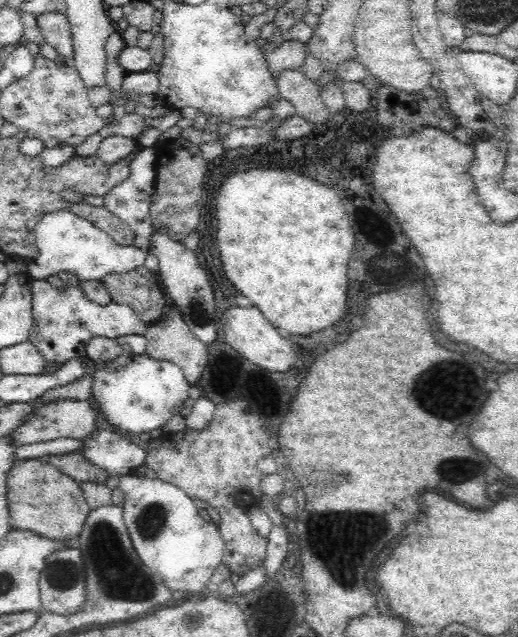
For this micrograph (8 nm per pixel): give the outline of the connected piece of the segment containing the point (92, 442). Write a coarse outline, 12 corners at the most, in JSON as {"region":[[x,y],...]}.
{"region":[[96,429],[83,442],[84,457],[113,476],[144,462],[144,445]]}

